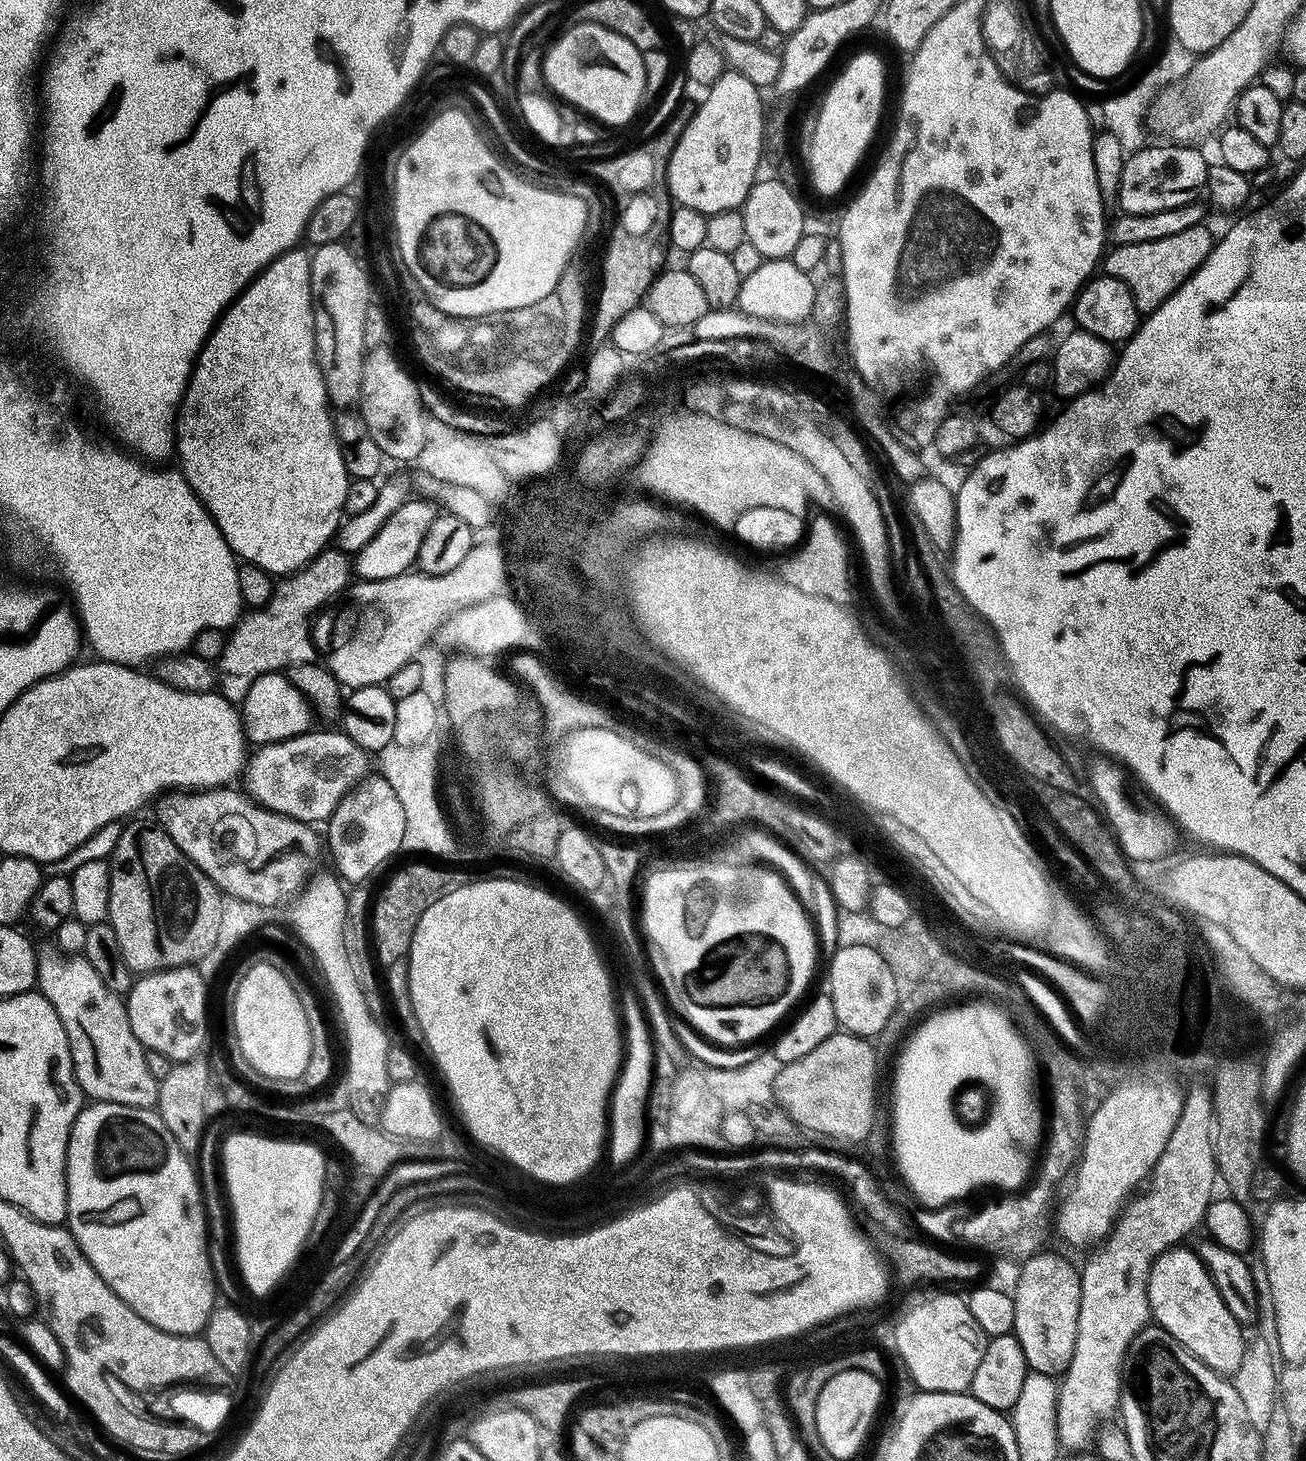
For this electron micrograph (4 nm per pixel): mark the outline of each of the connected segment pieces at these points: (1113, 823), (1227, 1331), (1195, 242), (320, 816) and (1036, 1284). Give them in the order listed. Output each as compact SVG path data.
M1100 756L1096 759L1098 760L1094 761L1088 770L1086 782L1125 856L1129 861L1138 864L1138 862L1152 862L1170 855L1178 844L1178 838L1180 839L1179 828L1172 818L1155 807L1152 809L1133 806L1128 792L1126 782L1128 776L1125 769L1110 758Z
M1177 1246L1164 1252L1154 1262L1148 1279L1148 1306L1150 1316L1159 1327L1167 1330L1179 1344L1186 1346L1206 1366L1210 1366L1221 1374L1235 1374L1239 1370L1246 1347L1246 1336L1243 1336L1242 1325L1236 1320L1234 1314L1226 1306L1226 1302L1219 1292L1208 1272L1207 1266L1200 1259L1200 1253L1196 1250Z
M1192 224L1189 228L1174 233L1173 236L1160 236L1157 240L1140 240L1137 244L1126 244L1113 251L1111 249L1103 259L1102 268L1107 275L1125 281L1130 286L1140 312L1147 314L1160 307L1169 296L1172 296L1180 286L1188 281L1212 252L1213 243L1214 235L1212 236L1210 229L1203 228L1200 224Z
M316 728L254 751L242 773L245 793L264 808L304 823L325 823L343 796L371 771L369 753L339 729Z
M1041 1250L1035 1256L1028 1257L1019 1265L1020 1277L1016 1280L1016 1288L1014 1287L1014 1335L1017 1342L1022 1346L1022 1354L1026 1358L1029 1369L1038 1371L1040 1374L1048 1375L1053 1378L1063 1377L1064 1372L1070 1366L1070 1358L1074 1358L1074 1342L1078 1338L1078 1310L1080 1309L1080 1299L1082 1298L1082 1290L1080 1289L1080 1272L1067 1260L1064 1256L1055 1256L1049 1250Z

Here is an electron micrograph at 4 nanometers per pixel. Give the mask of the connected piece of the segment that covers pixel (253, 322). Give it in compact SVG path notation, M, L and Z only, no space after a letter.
M297 246L288 252L283 252L278 258L274 258L274 262L270 262L265 266L255 278L251 280L248 287L236 297L228 306L228 311L223 313L219 324L212 329L211 337L193 371L191 381L188 385L187 393L184 397L182 411L178 417L178 456L180 452L180 464L178 463L179 471L183 472L184 477L190 482L190 486L196 492L196 497L204 503L204 508L214 518L214 522L218 526L218 530L222 530L222 534L226 538L226 542L232 551L236 553L237 557L245 564L253 564L262 570L272 573L273 577L283 578L290 572L296 572L299 568L310 563L319 552L323 552L325 548L329 547L330 541L335 537L336 530L340 526L342 517L345 515L344 503L346 502L346 490L350 483L348 475L348 465L346 463L346 452L342 447L341 437L338 435L338 424L334 419L332 420L332 412L334 413L333 405L328 398L328 382L326 379L325 369L320 369L320 360L316 357L316 312L314 301L312 298L312 279L310 278L310 270L312 269L312 257L306 251L303 252L303 247Z

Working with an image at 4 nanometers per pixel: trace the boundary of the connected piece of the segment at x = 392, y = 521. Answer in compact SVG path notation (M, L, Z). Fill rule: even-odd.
M409 498L383 523L382 528L354 556L354 572L361 580L384 580L408 572L418 559L426 532L438 515L437 505L426 498Z

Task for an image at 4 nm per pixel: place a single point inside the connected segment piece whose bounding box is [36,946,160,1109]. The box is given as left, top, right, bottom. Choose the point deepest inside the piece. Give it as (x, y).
(110, 1064)

